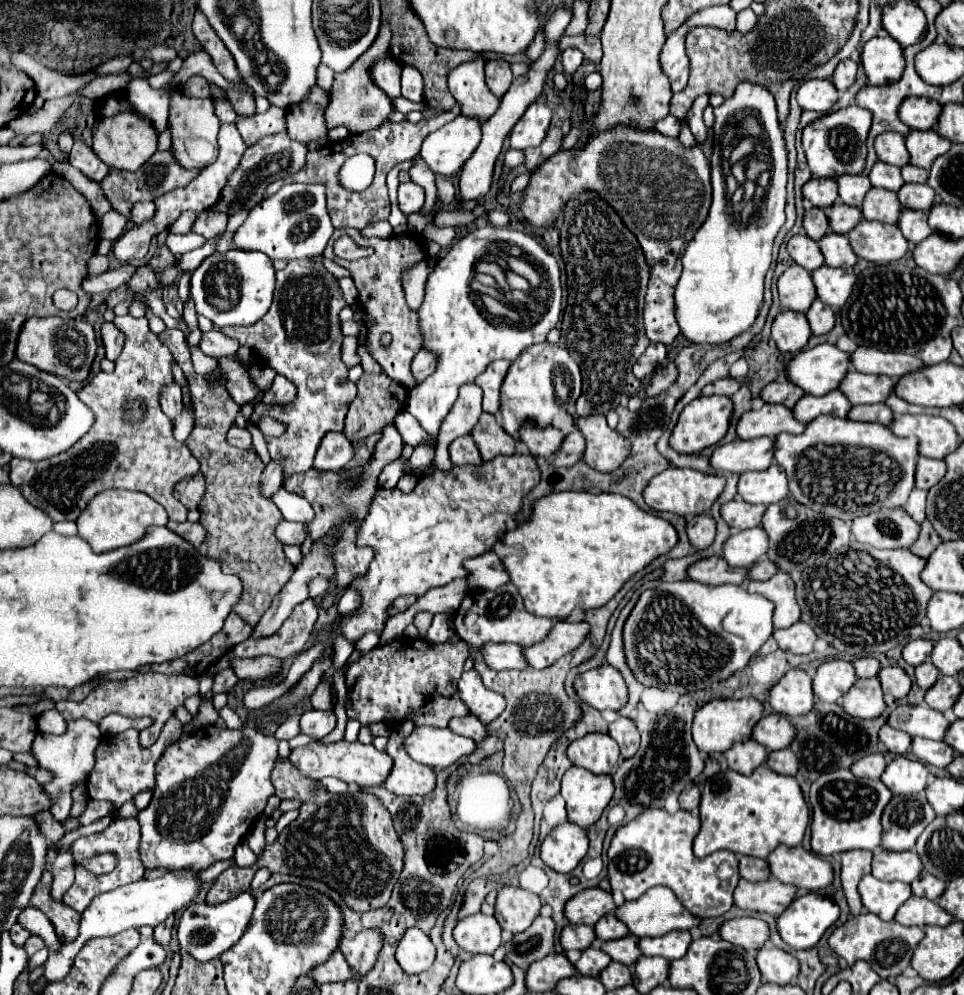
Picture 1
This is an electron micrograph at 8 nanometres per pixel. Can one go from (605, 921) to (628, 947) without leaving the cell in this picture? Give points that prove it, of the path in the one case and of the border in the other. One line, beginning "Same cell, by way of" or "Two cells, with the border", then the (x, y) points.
Two cells, with the border (598, 942), (617, 940), (618, 938), (623, 938), (624, 936), (627, 936), (629, 933)

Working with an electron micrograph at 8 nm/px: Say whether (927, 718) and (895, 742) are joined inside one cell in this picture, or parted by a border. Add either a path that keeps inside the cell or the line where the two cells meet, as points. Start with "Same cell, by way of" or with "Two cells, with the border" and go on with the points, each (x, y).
Two cells, with the border (887, 723), (890, 726), (892, 726), (892, 728), (897, 728), (898, 730), (907, 732), (912, 737)

